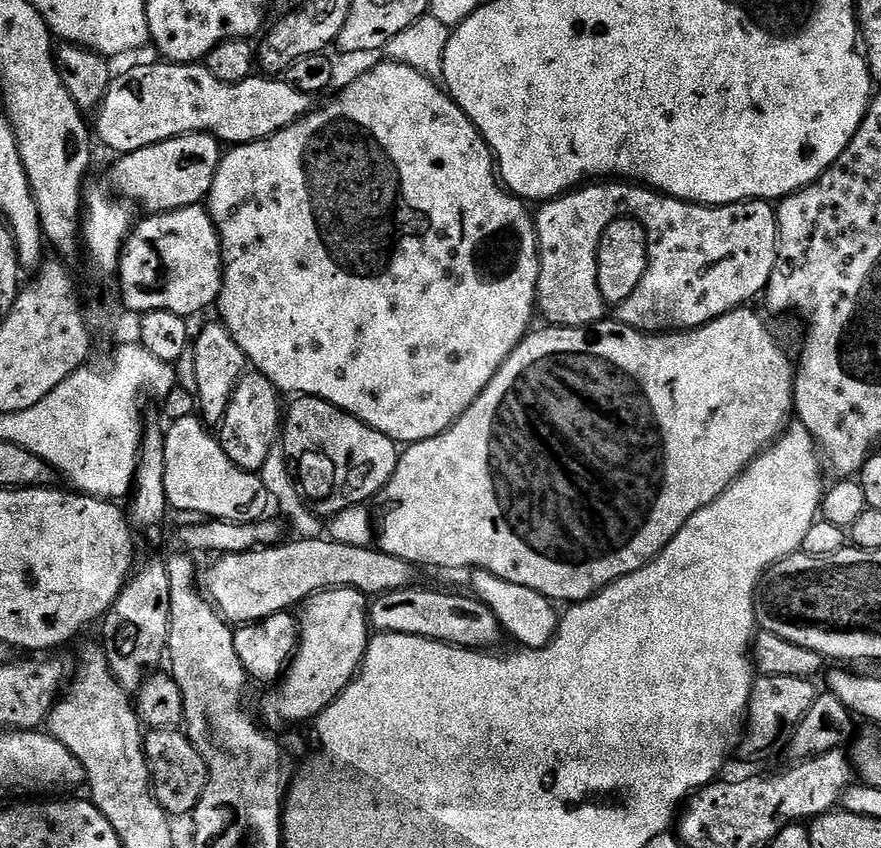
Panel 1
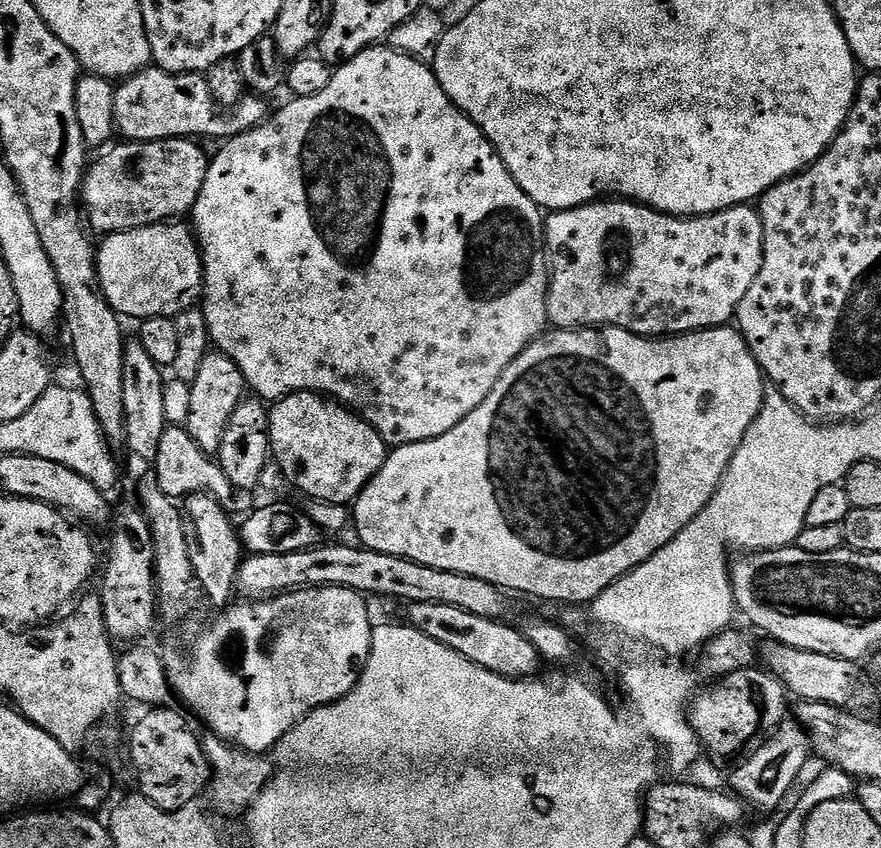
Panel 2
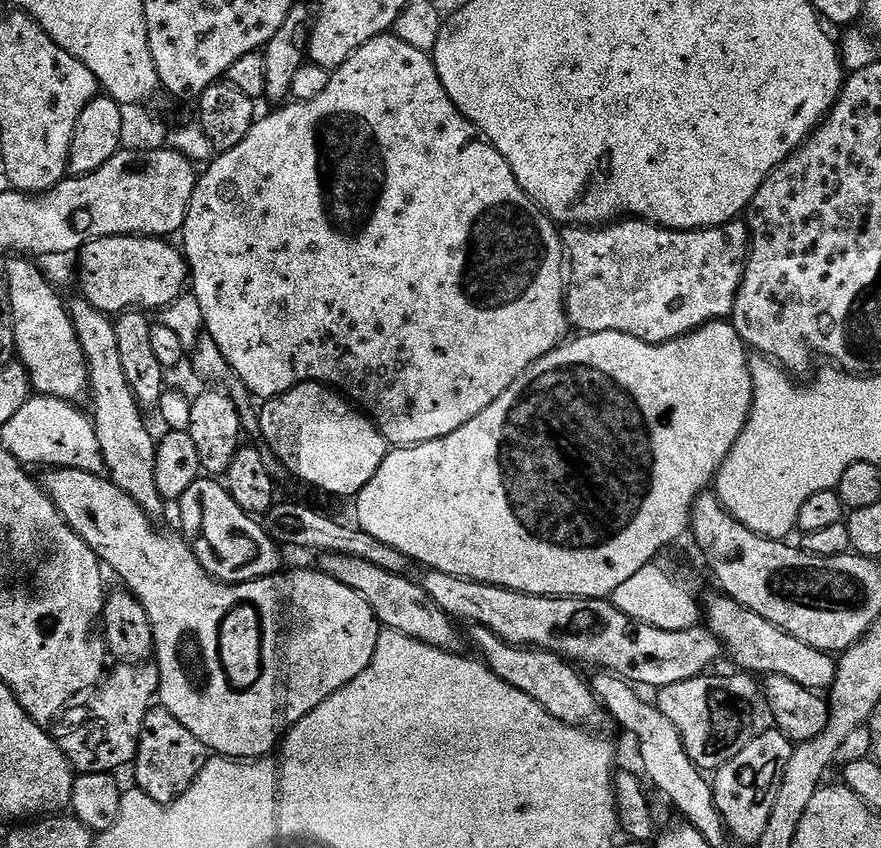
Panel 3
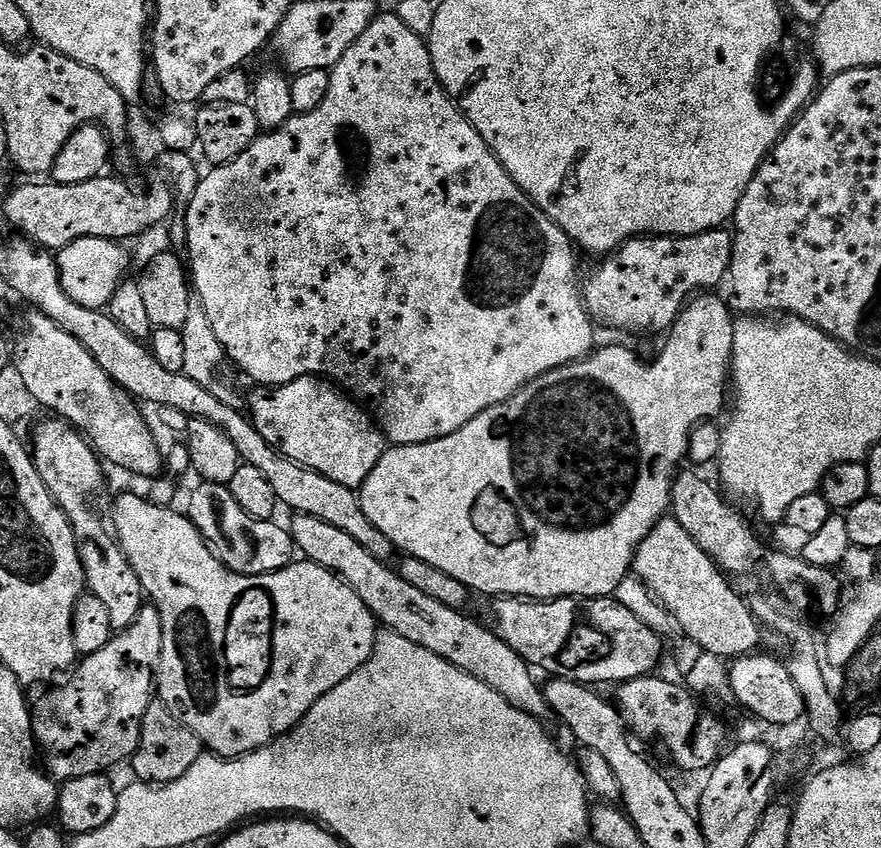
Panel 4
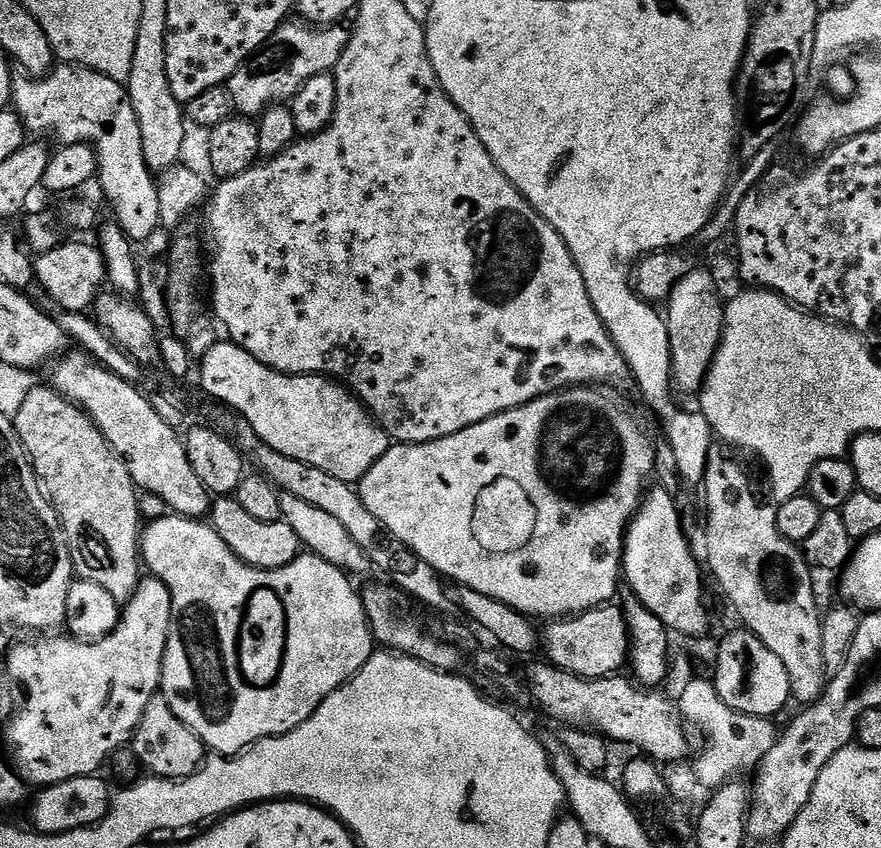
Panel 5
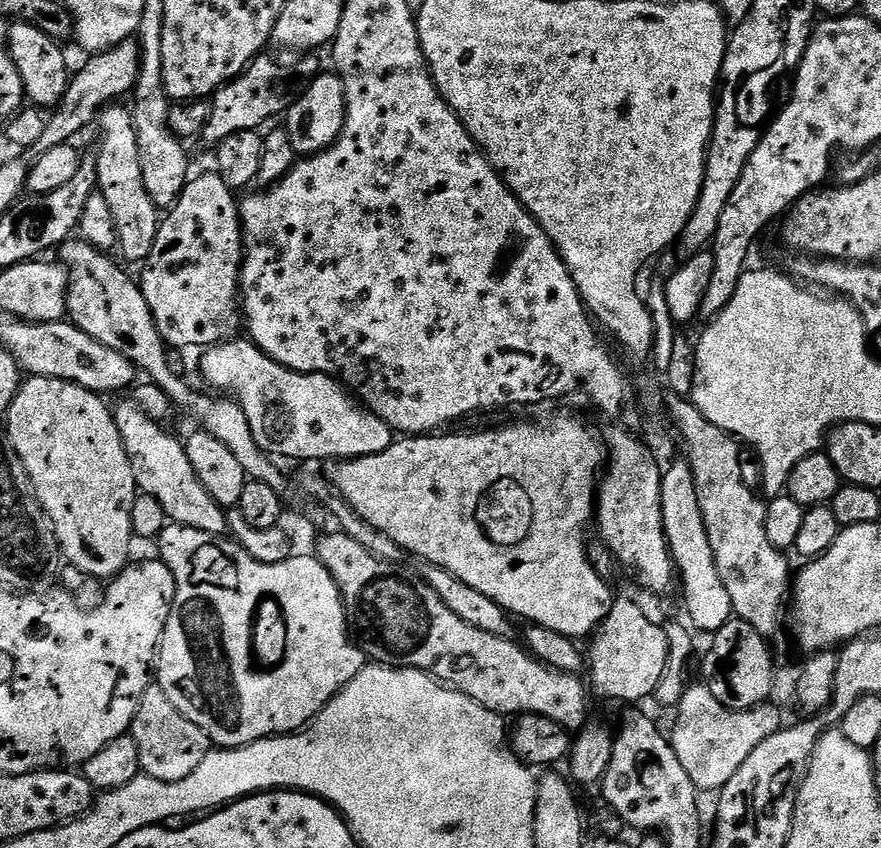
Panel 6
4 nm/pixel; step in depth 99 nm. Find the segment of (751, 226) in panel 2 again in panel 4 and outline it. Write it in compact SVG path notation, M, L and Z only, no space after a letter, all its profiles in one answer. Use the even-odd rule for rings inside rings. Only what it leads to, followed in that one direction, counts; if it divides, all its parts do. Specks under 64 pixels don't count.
M715 228L712 232L699 232L693 236L649 234L626 241L615 252L603 257L597 263L600 265L589 274L588 281L583 281L582 295L588 315L597 325L621 328L624 332L667 333L689 300L725 283L728 267L732 265L732 238L731 231Z

